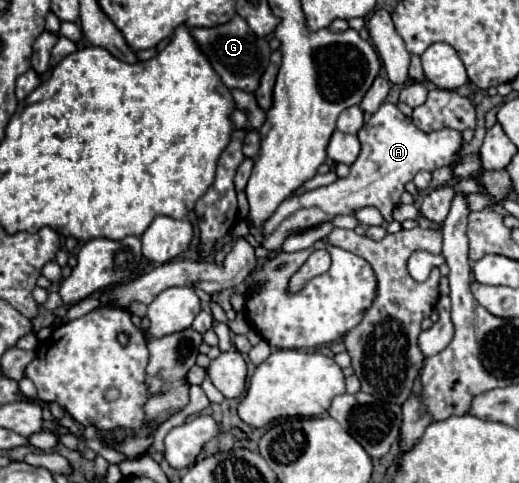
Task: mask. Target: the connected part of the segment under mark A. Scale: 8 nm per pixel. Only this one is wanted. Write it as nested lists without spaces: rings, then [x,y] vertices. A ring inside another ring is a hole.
[[[383,103],[359,129],[357,137],[361,141],[361,153],[351,165],[351,173],[327,187],[319,187],[303,195],[293,195],[285,199],[277,207],[277,211],[263,223],[265,249],[279,249],[285,237],[331,221],[335,215],[351,215],[353,211],[367,205],[377,207],[385,221],[393,221],[391,213],[399,205],[399,197],[405,191],[405,183],[411,181],[421,169],[433,171],[439,167],[453,165],[459,157],[461,147],[459,131],[441,129],[427,135],[419,131],[413,125],[411,117],[405,117],[393,103]]]

